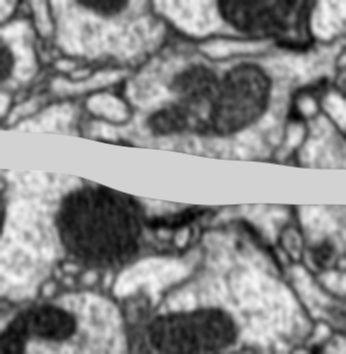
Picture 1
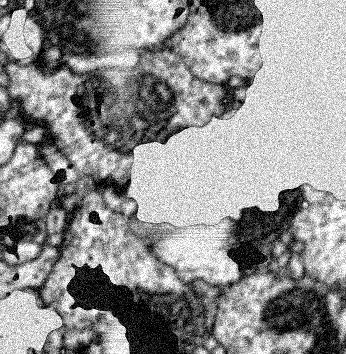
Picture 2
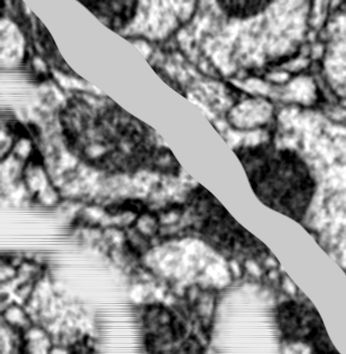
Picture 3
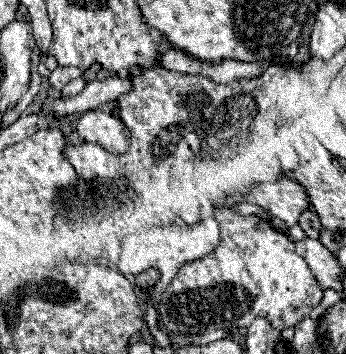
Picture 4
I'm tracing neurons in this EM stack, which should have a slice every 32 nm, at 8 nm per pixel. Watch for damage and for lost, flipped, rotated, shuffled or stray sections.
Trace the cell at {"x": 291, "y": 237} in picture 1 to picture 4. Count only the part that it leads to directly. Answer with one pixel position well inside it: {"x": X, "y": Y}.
{"x": 311, "y": 221}

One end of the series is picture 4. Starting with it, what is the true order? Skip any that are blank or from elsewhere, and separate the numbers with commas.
4, 1, 3, 2

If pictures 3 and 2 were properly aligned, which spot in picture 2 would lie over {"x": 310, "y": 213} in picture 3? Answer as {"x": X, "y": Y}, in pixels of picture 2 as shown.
{"x": 295, "y": 223}

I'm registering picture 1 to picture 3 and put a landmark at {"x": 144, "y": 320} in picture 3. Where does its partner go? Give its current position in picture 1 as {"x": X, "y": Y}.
{"x": 184, "y": 327}

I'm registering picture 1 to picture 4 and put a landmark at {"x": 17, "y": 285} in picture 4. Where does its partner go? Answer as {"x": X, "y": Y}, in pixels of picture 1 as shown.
{"x": 18, "y": 319}

